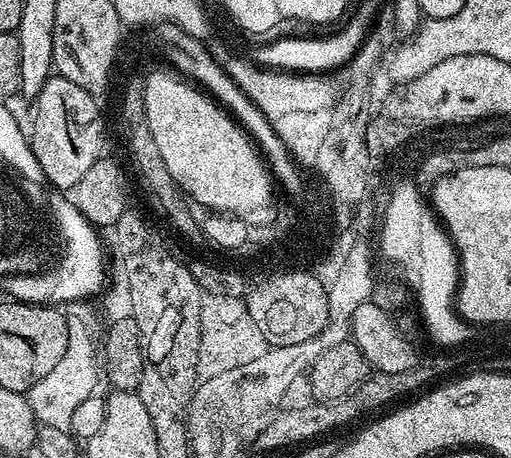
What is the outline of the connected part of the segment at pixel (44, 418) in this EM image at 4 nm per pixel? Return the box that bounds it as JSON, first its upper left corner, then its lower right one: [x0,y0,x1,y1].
[27,320,99,432]

